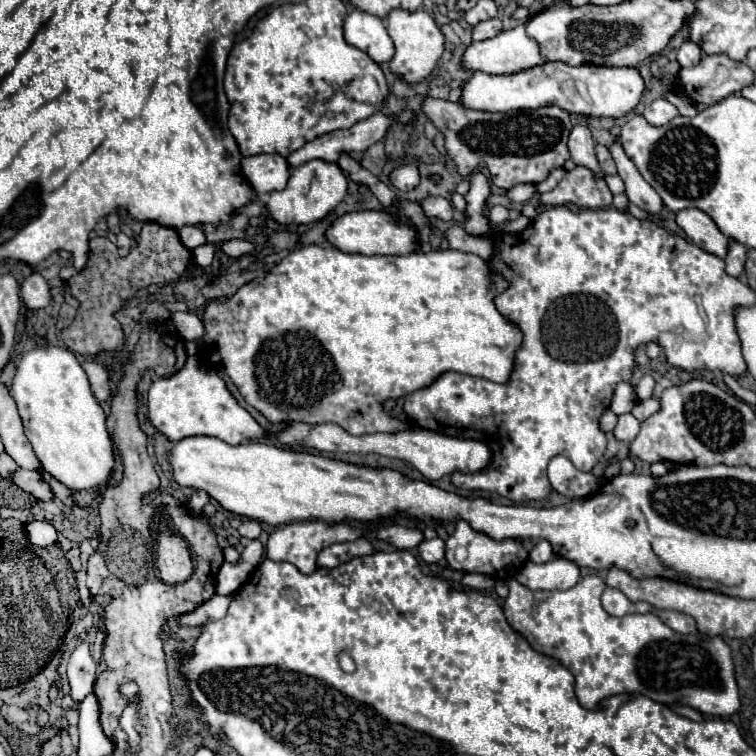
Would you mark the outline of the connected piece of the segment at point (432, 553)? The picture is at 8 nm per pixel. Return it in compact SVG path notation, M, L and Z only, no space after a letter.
M439 536L437 538L431 538L431 540L423 540L419 544L419 556L427 564L439 562L445 556L445 542Z

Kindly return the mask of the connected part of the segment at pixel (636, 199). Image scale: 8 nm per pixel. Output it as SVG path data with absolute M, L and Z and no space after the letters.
M617 142L613 144L611 148L611 154L613 154L613 160L617 164L617 170L619 170L619 176L621 180L625 182L625 194L629 198L629 202L637 204L641 210L653 214L653 216L659 216L661 218L661 210L663 210L663 202L659 198L659 194L651 188L651 184L647 184L643 180L643 176L639 174L637 166L627 158L623 146Z

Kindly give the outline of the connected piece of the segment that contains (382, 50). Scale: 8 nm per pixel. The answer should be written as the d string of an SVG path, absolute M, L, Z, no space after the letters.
M353 10L343 24L345 42L363 50L377 64L393 58L393 40L389 38L383 20L363 10Z

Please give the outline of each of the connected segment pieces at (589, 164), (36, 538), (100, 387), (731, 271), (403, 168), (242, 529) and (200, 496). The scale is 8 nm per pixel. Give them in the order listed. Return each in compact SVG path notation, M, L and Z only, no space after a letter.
M577 124L571 130L571 136L569 136L569 152L571 152L571 158L573 158L575 164L579 164L583 168L589 168L595 178L605 178L603 170L599 168L597 156L595 156L595 140L593 140L591 130L587 126Z
M31 522L25 526L27 528L27 538L35 546L51 546L57 542L57 530L51 522Z
M87 360L83 364L87 376L89 376L89 384L91 384L91 392L99 402L107 402L111 398L111 382L109 382L109 372L105 366L97 364L95 360Z
M729 240L729 248L727 248L727 256L725 256L725 270L729 276L743 276L745 274L745 246L735 242L735 240Z
M401 164L391 170L389 182L401 192L409 192L419 184L419 170L415 164Z
M243 520L243 524L239 526L239 534L245 538L257 538L261 534L259 522L257 520Z
M197 490L197 492L193 492L193 496L189 498L187 508L189 508L189 512L193 514L193 512L199 512L207 502L209 502L209 494L203 492L203 490Z

